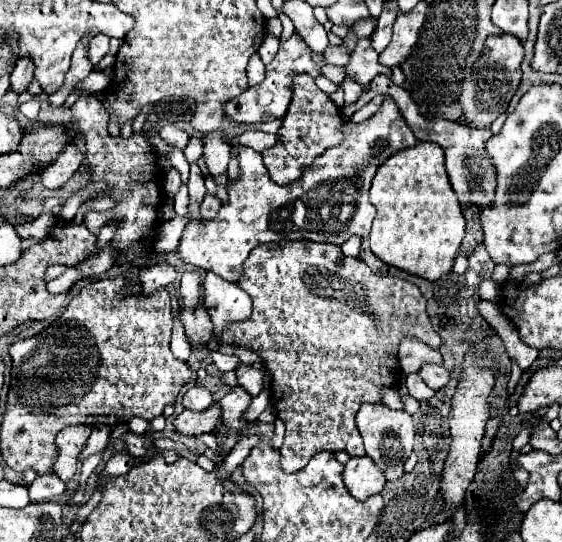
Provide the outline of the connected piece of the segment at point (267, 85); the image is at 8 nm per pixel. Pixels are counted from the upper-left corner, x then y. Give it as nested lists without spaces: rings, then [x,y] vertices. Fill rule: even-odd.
[[[293,34],[291,38],[281,40],[279,52],[275,54],[273,62],[267,64],[265,80],[257,86],[251,86],[247,92],[243,92],[241,96],[237,96],[235,100],[227,104],[227,118],[233,122],[241,122],[241,124],[271,122],[275,118],[283,118],[289,108],[291,96],[293,96],[293,78],[297,74],[309,74],[311,78],[317,78],[321,76],[321,64],[311,60],[311,48],[307,48],[307,44],[299,40],[299,34]]]

